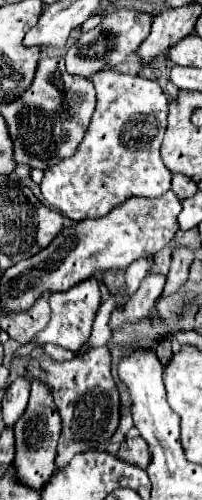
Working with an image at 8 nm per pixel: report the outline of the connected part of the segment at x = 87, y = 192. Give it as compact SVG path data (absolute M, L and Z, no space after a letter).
M100 71L92 77L98 93L96 111L76 155L44 171L40 185L46 205L72 221L102 217L132 195L160 197L170 189L172 173L160 159L160 143L166 131L168 99L156 81Z

